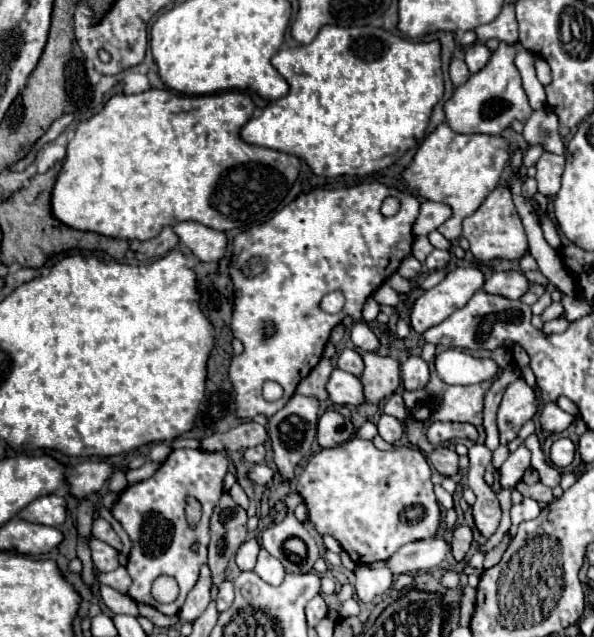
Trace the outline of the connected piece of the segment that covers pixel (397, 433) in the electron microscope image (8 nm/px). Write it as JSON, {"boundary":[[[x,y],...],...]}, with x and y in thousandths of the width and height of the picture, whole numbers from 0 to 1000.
{"boundary":[[[645,650],[641,659],[638,659],[638,666],[635,666],[635,672],[638,672],[638,684],[648,694],[655,694],[655,697],[665,697],[665,694],[678,691],[678,678],[682,678],[678,666],[668,656],[662,656],[662,653]]]}

